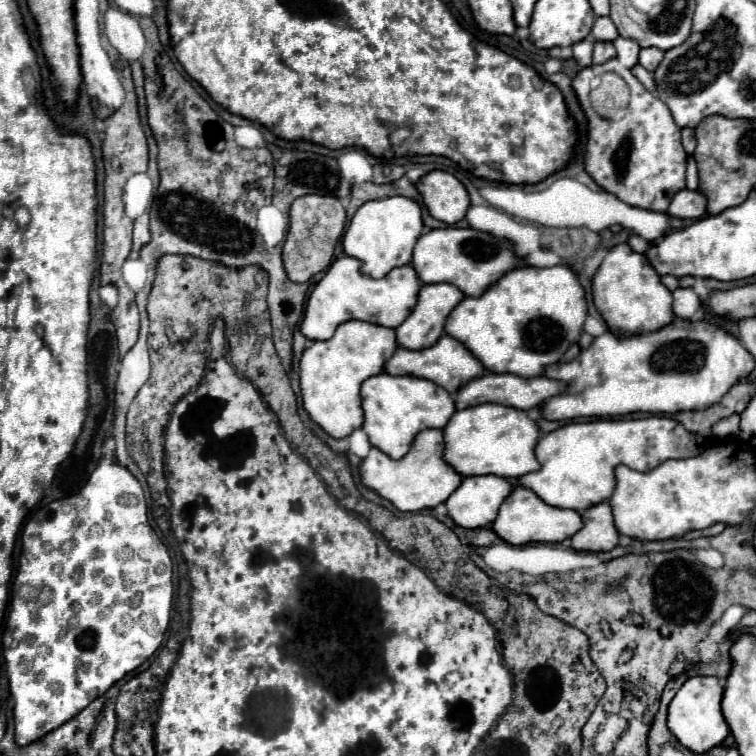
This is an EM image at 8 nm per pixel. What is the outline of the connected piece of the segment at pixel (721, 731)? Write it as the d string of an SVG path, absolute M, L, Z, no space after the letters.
M689 677L683 683L679 693L669 703L669 729L681 745L693 753L705 753L723 743L723 739L729 735L729 725L721 713L721 699L723 683L717 677Z

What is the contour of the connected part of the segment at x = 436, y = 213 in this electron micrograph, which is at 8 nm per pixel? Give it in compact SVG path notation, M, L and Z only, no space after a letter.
M447 171L427 173L417 181L417 189L423 195L429 213L447 225L461 221L471 205L463 183Z

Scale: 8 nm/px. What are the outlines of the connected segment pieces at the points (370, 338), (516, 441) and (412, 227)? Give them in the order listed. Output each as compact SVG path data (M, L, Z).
M347 321L337 327L331 339L315 341L309 349L305 349L299 367L303 407L327 435L343 439L363 425L359 395L361 383L383 373L387 359L397 351L397 347L395 329L367 321Z
M483 403L455 411L443 429L445 433L445 461L463 477L469 475L499 475L505 479L519 479L541 465L535 457L535 445L541 437L537 423L519 409L505 405Z
M387 197L367 201L353 215L345 235L343 251L363 263L363 273L369 277L385 277L391 269L411 263L413 245L423 231L421 207L415 199L409 197Z

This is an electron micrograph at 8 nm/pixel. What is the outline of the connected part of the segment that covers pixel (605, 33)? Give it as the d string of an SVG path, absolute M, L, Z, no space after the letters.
M597 17L591 35L595 41L613 41L619 33L617 33L617 27L611 21L611 17Z

